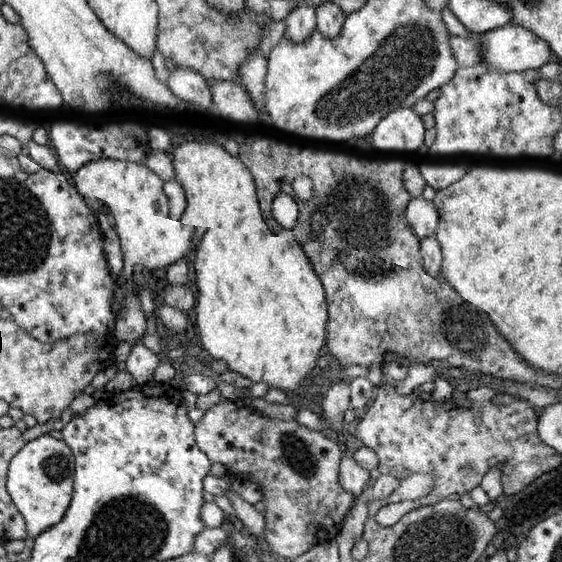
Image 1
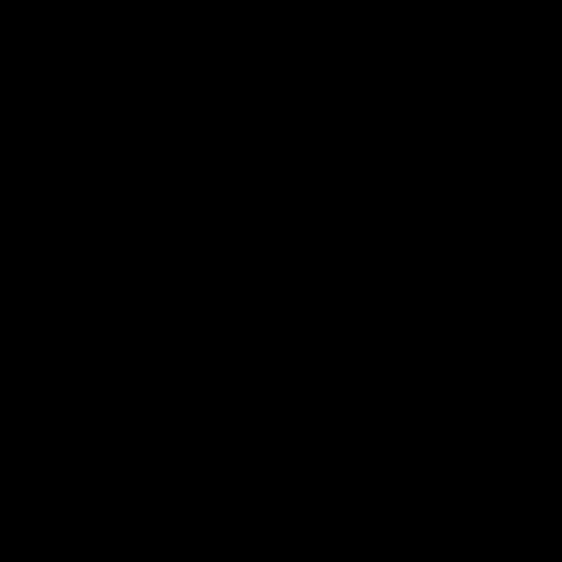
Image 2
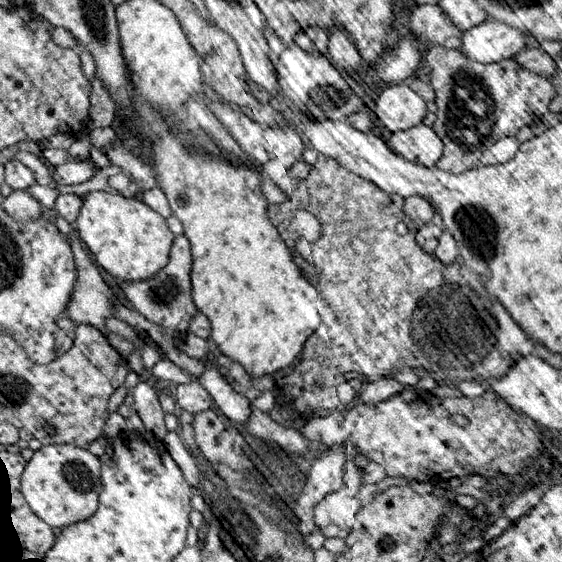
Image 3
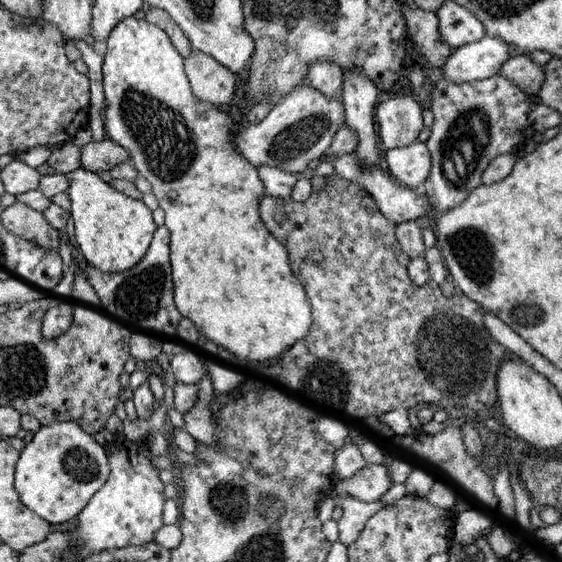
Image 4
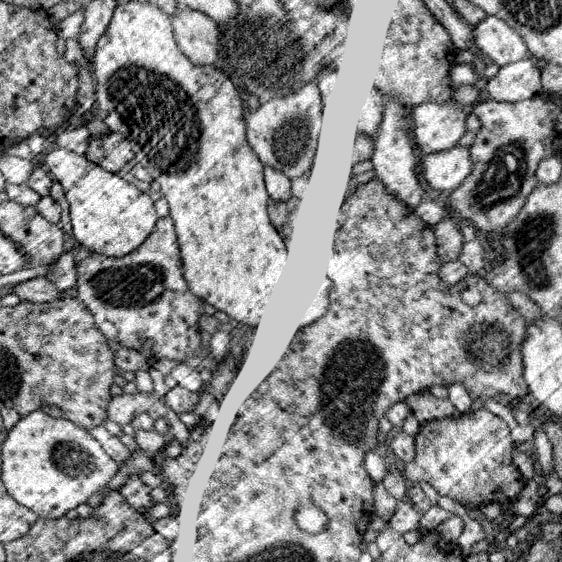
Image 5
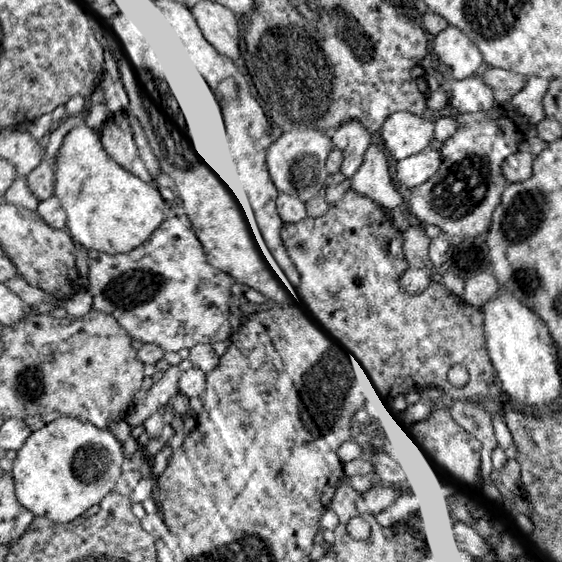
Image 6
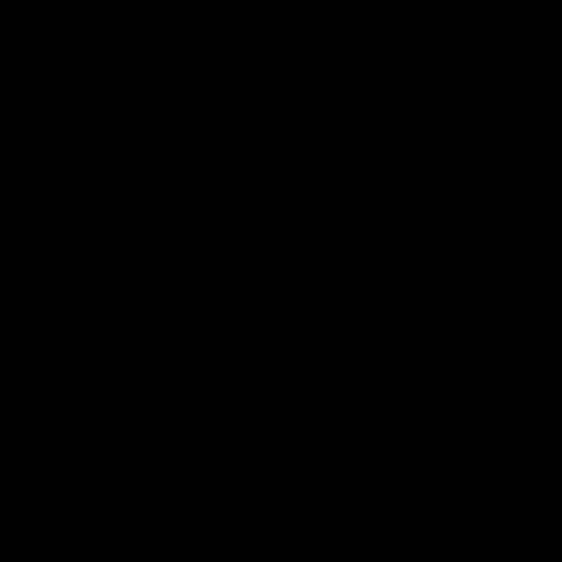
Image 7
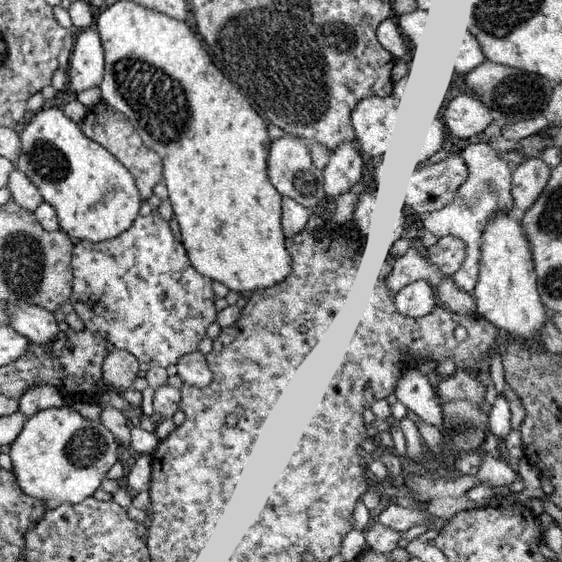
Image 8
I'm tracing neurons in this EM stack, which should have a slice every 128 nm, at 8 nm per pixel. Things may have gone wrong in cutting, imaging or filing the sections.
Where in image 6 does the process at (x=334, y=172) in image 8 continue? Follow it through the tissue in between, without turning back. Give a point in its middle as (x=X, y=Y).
(x=349, y=138)

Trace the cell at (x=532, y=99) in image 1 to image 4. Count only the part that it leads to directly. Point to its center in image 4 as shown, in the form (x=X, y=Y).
(x=473, y=124)

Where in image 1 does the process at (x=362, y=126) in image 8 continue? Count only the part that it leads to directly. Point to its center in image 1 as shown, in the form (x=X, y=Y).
(x=400, y=134)

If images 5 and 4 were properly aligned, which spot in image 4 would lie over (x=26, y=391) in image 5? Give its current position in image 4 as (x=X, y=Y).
(x=56, y=394)

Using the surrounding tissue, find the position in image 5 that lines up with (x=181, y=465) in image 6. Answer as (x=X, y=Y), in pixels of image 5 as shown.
(x=179, y=468)

